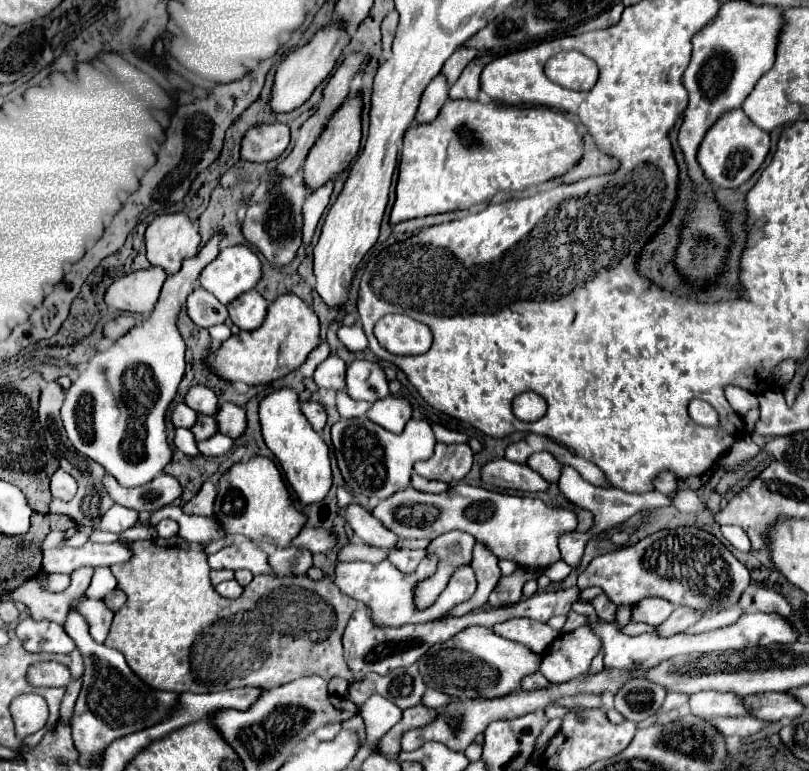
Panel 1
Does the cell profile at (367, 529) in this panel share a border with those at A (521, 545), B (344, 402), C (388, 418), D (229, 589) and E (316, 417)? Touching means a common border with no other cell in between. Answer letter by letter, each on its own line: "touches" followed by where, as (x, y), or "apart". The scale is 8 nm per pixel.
A: touches (387, 528)
B: apart
C: apart
D: apart
E: apart

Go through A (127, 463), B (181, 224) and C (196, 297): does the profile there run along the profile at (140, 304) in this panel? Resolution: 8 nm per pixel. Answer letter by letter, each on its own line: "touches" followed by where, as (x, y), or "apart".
A: touches (162, 287)
B: touches (161, 268)
C: apart

